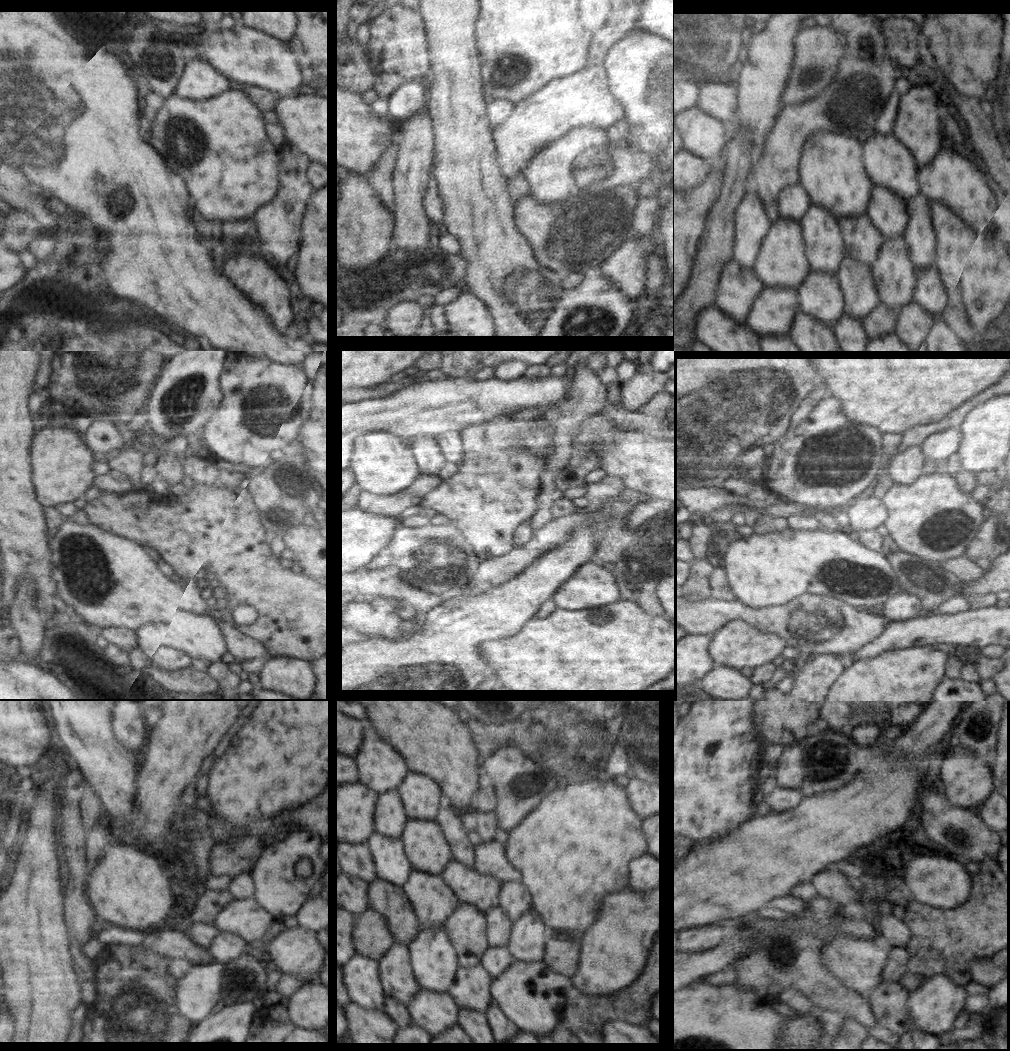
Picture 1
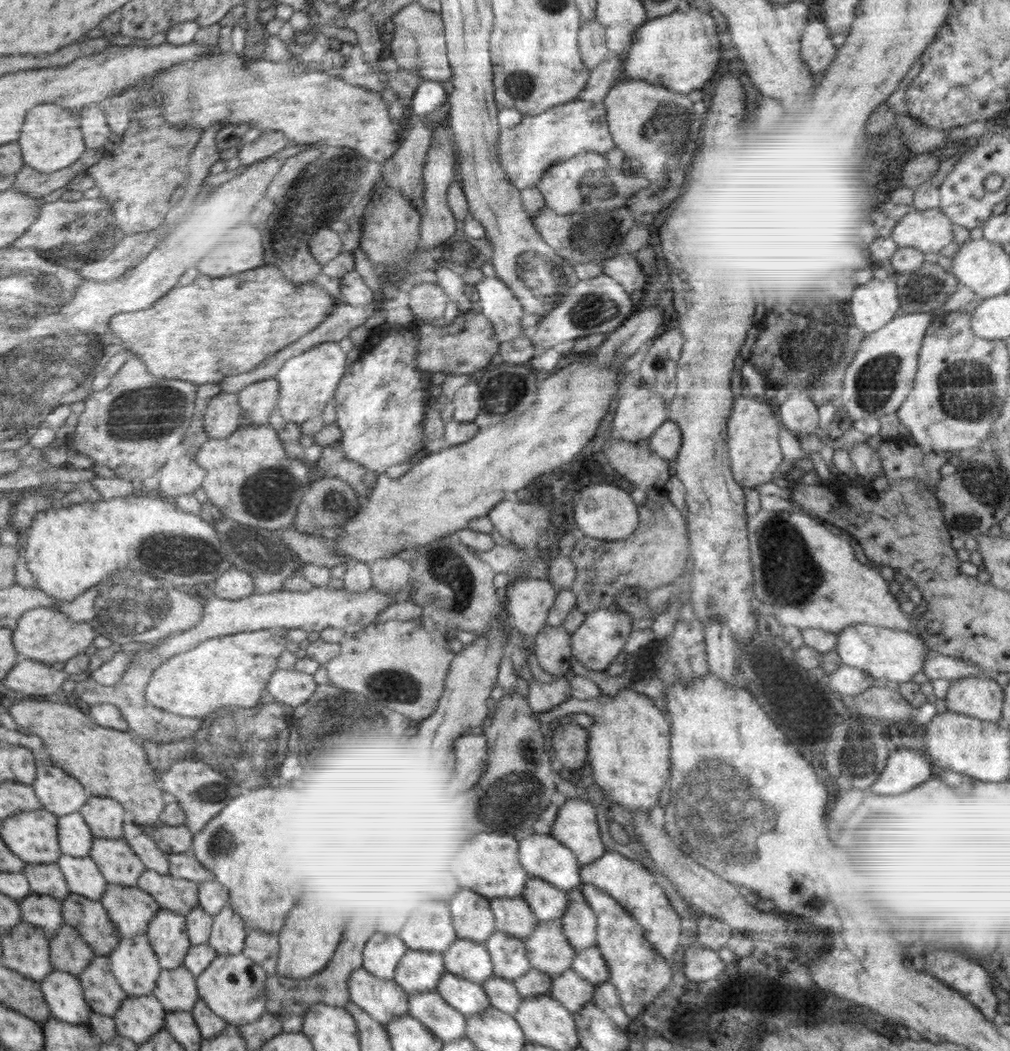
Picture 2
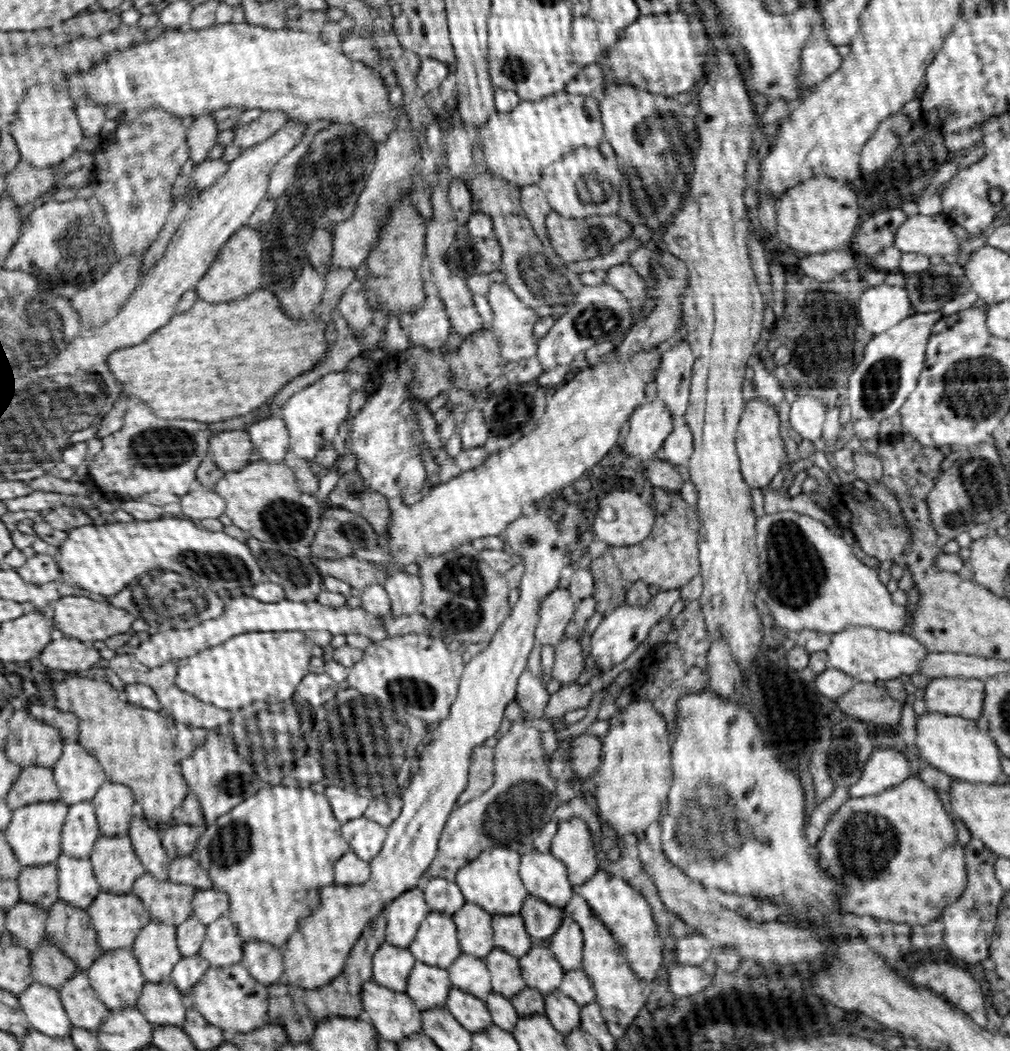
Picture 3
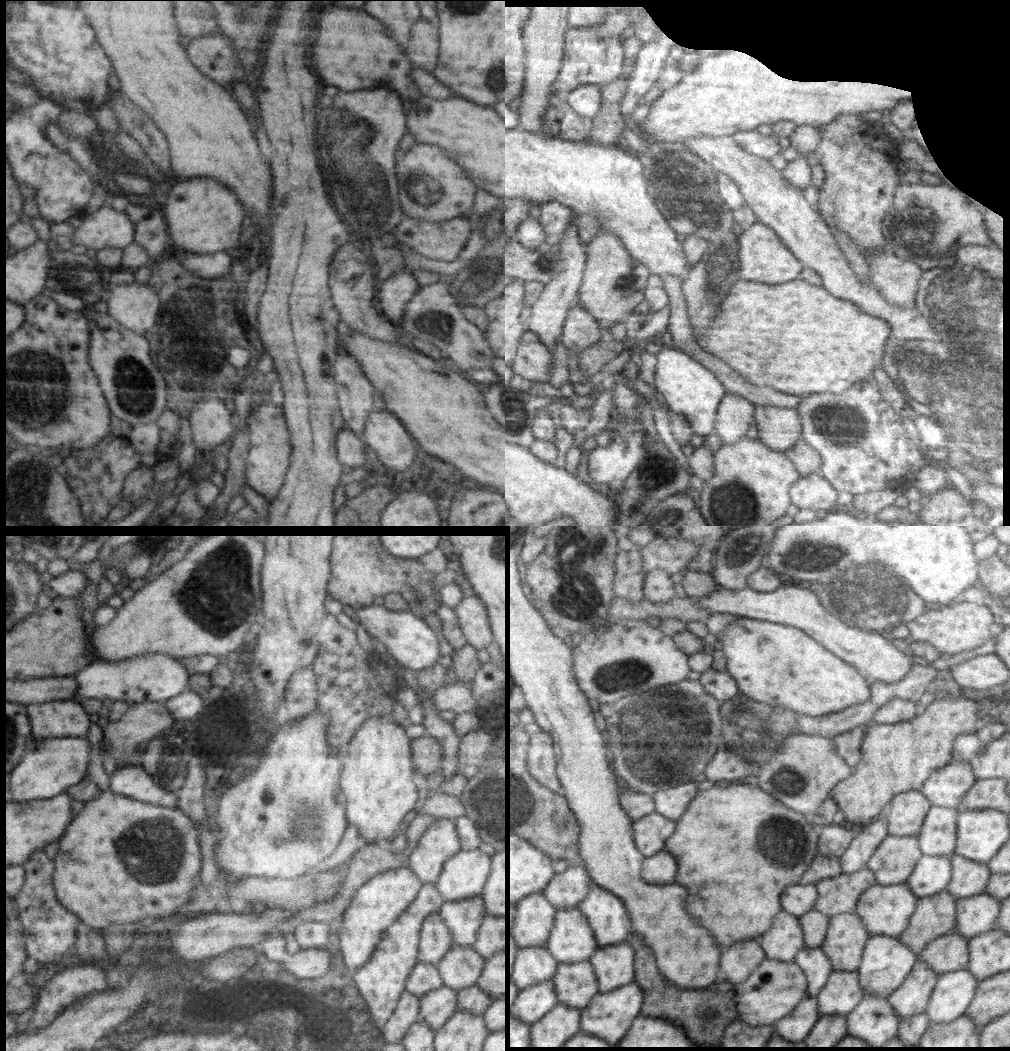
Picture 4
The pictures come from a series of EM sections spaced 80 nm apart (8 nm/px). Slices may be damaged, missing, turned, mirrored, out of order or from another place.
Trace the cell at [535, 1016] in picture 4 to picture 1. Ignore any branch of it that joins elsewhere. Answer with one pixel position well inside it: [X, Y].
[817, 340]

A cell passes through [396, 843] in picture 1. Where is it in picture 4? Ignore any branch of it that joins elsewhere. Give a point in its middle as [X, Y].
[930, 875]

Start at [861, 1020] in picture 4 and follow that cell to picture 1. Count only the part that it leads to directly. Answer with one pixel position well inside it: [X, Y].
[434, 1012]

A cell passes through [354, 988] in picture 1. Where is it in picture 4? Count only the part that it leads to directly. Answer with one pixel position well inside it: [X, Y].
[950, 997]

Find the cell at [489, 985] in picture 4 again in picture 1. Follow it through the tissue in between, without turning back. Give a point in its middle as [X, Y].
[860, 292]

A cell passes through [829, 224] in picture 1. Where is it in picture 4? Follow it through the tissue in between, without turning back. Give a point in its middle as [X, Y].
[534, 917]

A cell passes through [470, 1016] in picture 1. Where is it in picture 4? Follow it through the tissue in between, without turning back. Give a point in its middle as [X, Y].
[828, 1029]

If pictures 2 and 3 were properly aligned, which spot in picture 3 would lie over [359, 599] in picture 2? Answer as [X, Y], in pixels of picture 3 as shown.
[378, 612]

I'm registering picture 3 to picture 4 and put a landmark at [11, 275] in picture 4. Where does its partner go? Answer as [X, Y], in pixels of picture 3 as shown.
[1009, 282]

